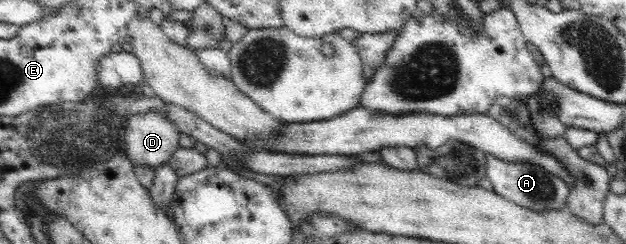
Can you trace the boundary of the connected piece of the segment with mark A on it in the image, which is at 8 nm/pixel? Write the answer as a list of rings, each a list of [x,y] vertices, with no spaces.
[[[485,154],[485,174],[486,178],[493,184],[493,190],[523,206],[523,208],[529,208],[529,210],[535,210],[535,212],[543,212],[543,210],[561,210],[566,206],[566,200],[569,194],[569,186],[561,179],[561,177],[555,175],[555,173],[549,173],[539,165],[539,163],[527,163],[527,161],[505,161],[505,159],[499,159],[493,154]]]

